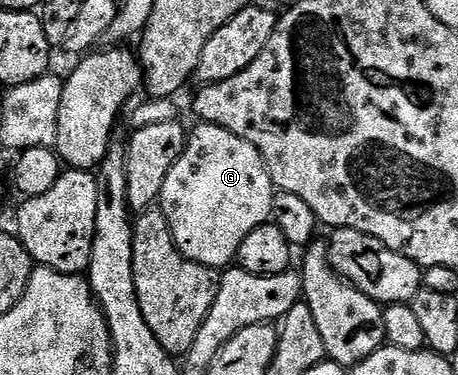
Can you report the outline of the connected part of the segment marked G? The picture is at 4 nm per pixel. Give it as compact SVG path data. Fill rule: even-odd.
M199 122L190 127L185 152L169 168L157 205L169 220L169 232L180 252L219 272L238 259L241 243L253 228L271 222L276 192L265 160L253 144L225 128Z

